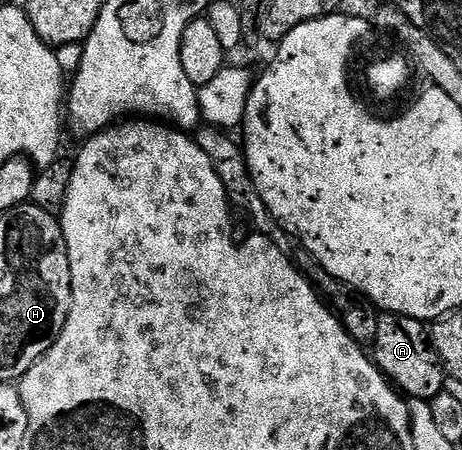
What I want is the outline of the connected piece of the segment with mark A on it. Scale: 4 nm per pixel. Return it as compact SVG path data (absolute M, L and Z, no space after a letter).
M387 313L381 314L374 350L376 350L374 362L379 367L380 374L392 384L393 388L403 392L409 400L412 398L431 401L445 390L446 372L440 366L440 360L432 350L429 336L419 322L405 321Z

